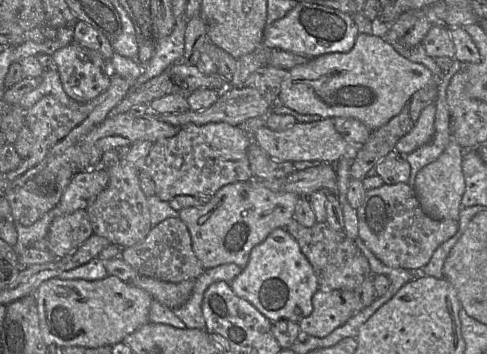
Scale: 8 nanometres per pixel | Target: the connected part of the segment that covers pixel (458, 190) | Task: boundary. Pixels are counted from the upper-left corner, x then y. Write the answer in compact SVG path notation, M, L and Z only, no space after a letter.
M455 139L450 142L439 158L422 168L416 175L413 188L425 213L435 220L459 220L461 204L465 192L462 159L465 153Z

